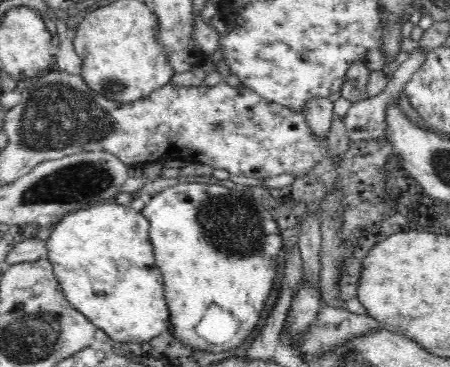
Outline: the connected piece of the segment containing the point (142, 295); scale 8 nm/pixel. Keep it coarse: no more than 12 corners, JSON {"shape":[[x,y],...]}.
{"shape":[[143,213],[64,214],[47,242],[67,301],[109,343],[169,321]]}

